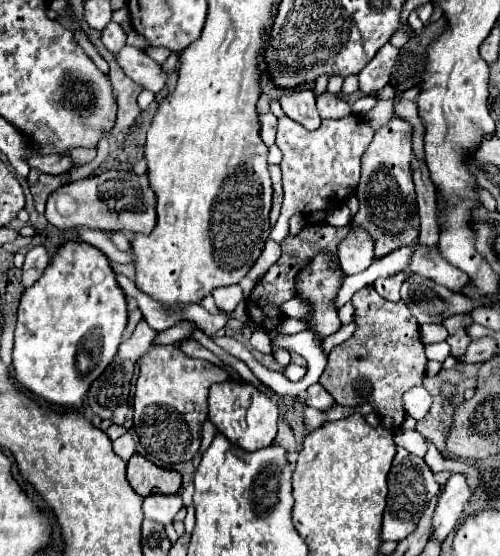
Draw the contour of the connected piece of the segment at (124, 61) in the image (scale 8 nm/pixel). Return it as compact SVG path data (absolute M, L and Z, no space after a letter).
M124 47L116 55L116 61L132 81L140 83L152 93L160 93L168 83L168 73L162 69L160 63L148 57L146 51L140 51L136 47Z

